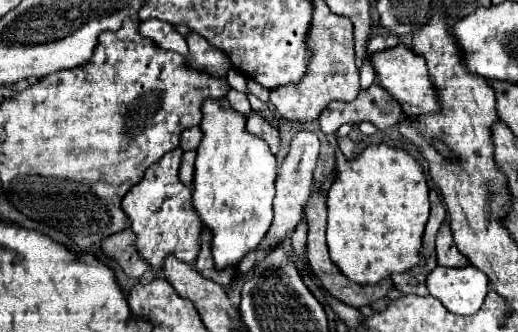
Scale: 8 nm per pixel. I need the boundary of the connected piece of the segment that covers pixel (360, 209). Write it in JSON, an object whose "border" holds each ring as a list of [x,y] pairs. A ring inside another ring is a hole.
{"border":[[[371,144],[355,158],[337,156],[335,180],[327,192],[327,246],[331,260],[357,284],[377,284],[395,272],[419,264],[421,238],[429,220],[429,184],[423,166],[405,150],[389,144]]]}

